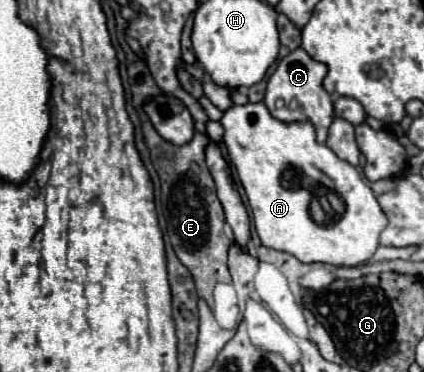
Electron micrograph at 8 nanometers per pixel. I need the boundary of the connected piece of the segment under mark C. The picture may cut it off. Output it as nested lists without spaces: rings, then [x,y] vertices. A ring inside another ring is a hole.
[[[297,48],[295,52],[287,54],[277,70],[273,72],[273,76],[269,78],[267,82],[267,94],[265,94],[265,104],[267,108],[271,110],[271,114],[283,122],[295,122],[295,120],[311,120],[315,124],[315,130],[317,130],[317,142],[325,142],[327,138],[327,130],[333,122],[333,100],[329,96],[329,92],[323,88],[323,78],[327,74],[327,66],[323,62],[317,62],[317,60],[311,60],[311,56],[307,56],[307,52],[303,48]],[[277,98],[283,98],[285,100],[285,106],[289,106],[291,100],[297,100],[297,106],[295,110],[291,108],[281,108],[281,110],[273,110],[275,106],[275,100]]]

